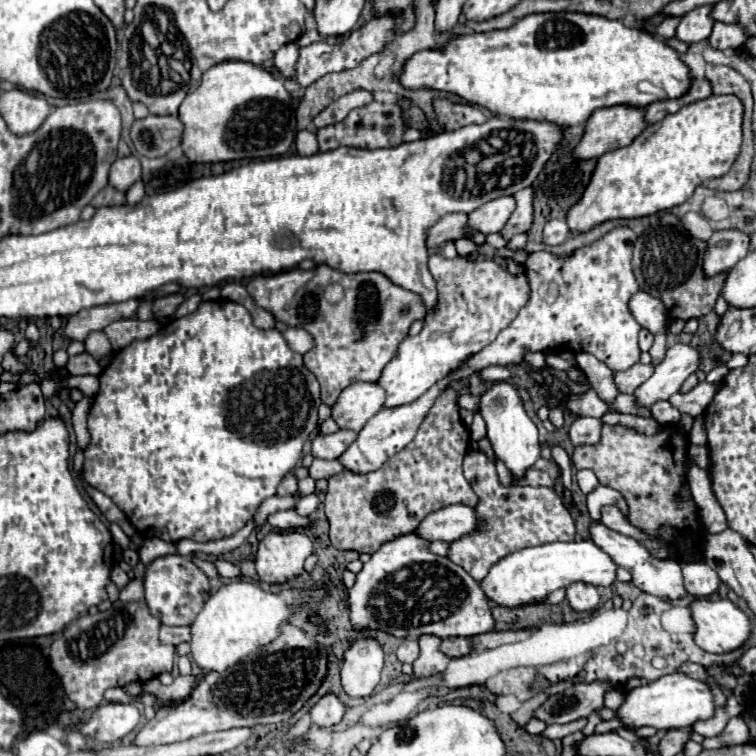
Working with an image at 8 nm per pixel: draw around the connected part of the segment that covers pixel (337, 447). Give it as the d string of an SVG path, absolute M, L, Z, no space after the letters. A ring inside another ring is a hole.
M338 430L328 436L318 434L312 440L312 456L322 460L336 460L354 440L356 440L356 432L352 430Z

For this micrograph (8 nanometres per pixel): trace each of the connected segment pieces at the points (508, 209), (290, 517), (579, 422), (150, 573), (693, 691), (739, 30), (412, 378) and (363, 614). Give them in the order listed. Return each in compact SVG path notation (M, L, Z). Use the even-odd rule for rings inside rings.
M502 196L496 200L490 200L488 204L482 204L480 208L472 210L468 214L468 226L474 232L480 232L484 236L500 232L510 214L514 212L516 202L512 196Z
M284 510L284 512L276 512L268 518L268 522L278 528L278 530L290 530L290 528L310 528L312 520L306 516L298 516L294 510Z
M576 418L570 426L570 440L574 446L596 444L600 440L600 418Z
M172 554L172 556L156 558L154 562L148 564L146 576L144 576L144 590L146 590L148 610L162 624L190 626L210 596L210 582L208 582L208 576L188 556Z
M674 672L674 674L662 676L654 682L628 690L622 706L616 710L616 718L628 730L638 730L642 726L654 726L658 730L668 730L668 728L692 726L698 720L706 720L706 718L714 716L714 708L716 706L714 706L712 692L708 690L708 686L702 680L694 680L686 674Z
M715 22L710 35L710 44L716 50L728 50L728 48L738 48L748 36L744 34L744 28L740 24L724 24Z
M432 254L428 266L430 274L438 282L438 310L436 314L424 318L422 332L418 336L408 336L382 370L376 384L380 384L386 392L386 408L398 408L414 402L430 386L448 376L462 360L494 342L500 330L504 330L518 316L530 296L524 272L512 276L506 268L492 260L470 262L464 256L446 260L440 254Z
M416 534L398 536L396 540L386 542L356 574L356 582L348 588L350 604L350 624L356 632L360 630L382 630L396 638L420 638L432 634L438 638L448 636L476 636L490 632L494 628L494 618L490 604L476 580L468 572L448 558L440 558L428 550L428 542Z

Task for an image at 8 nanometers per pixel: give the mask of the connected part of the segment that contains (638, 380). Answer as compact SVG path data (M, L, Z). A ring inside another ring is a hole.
M634 364L632 368L628 368L624 372L616 372L614 380L616 380L616 386L620 392L632 394L644 380L648 380L653 372L653 364Z

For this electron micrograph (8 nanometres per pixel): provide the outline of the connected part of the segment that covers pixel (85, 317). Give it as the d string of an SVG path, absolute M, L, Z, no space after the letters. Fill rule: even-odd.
M126 300L126 302L120 302L120 304L94 306L94 308L88 308L88 310L80 310L78 314L70 316L62 336L68 338L68 340L84 342L90 332L104 330L114 320L132 318L136 314L138 304L140 304L140 300Z

